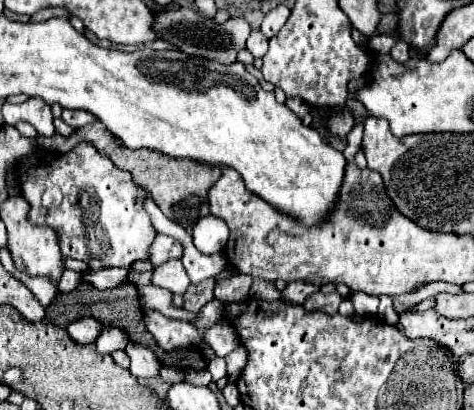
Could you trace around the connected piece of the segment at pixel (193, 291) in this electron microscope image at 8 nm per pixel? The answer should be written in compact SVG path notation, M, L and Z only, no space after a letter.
M205 279L201 283L191 283L183 295L183 309L197 313L205 303L213 299L215 279Z

